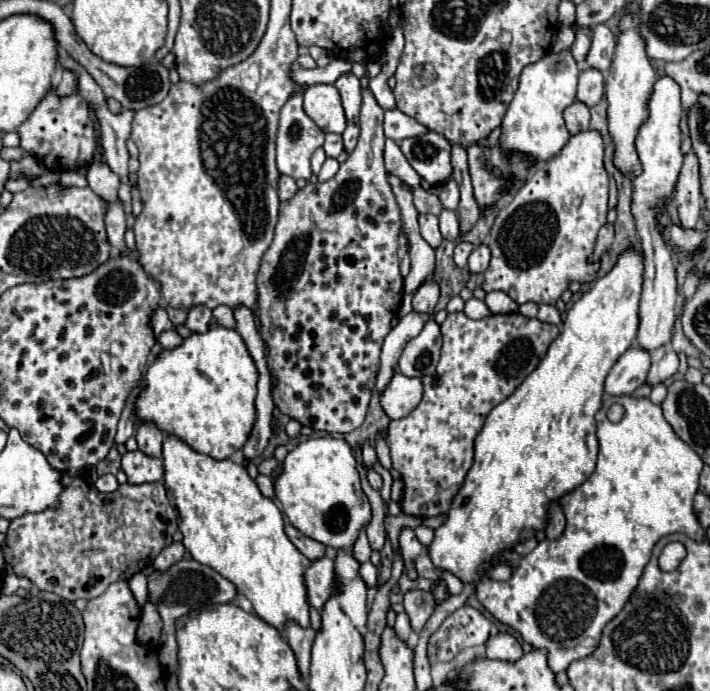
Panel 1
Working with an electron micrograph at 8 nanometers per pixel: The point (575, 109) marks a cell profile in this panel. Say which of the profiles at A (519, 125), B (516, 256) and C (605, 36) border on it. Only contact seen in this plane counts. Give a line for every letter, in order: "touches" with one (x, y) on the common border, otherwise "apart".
A: touches (564, 120)
B: touches (580, 131)
C: apart

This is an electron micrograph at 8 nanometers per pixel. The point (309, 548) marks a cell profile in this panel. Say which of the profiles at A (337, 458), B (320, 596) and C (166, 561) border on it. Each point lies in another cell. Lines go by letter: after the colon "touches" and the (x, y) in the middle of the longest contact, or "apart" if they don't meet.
A: touches (303, 533)
B: touches (317, 557)
C: apart

